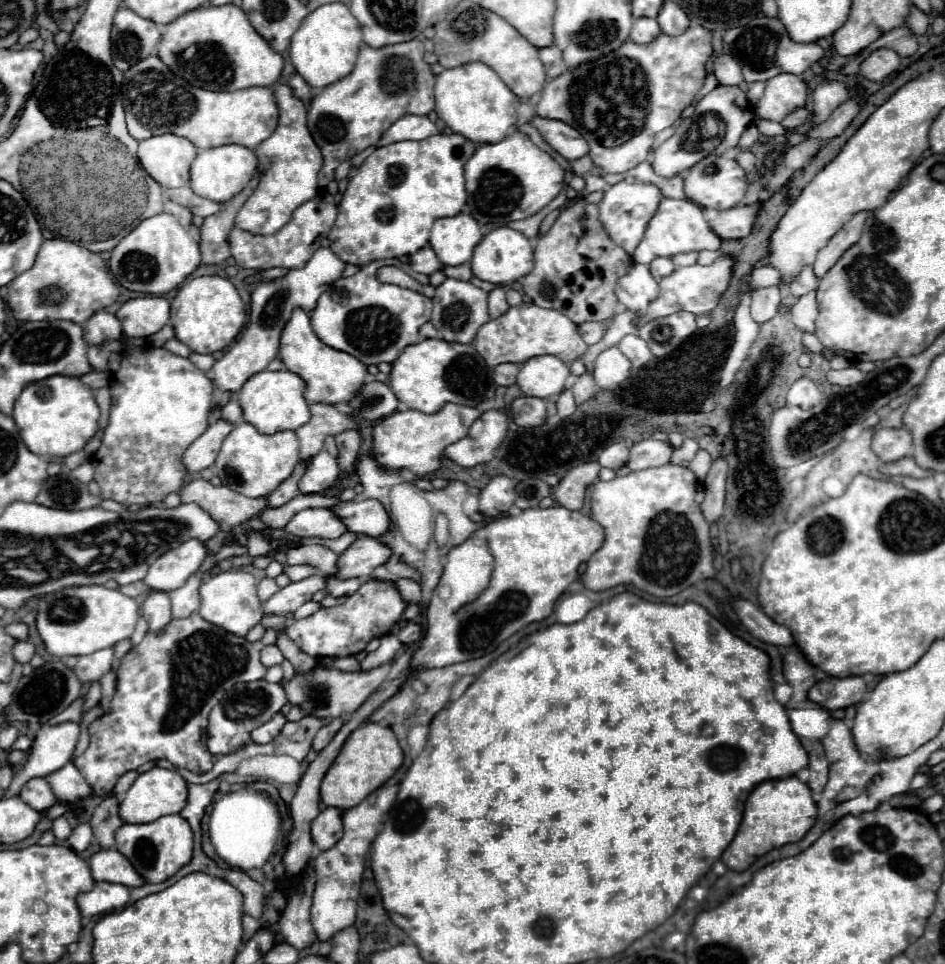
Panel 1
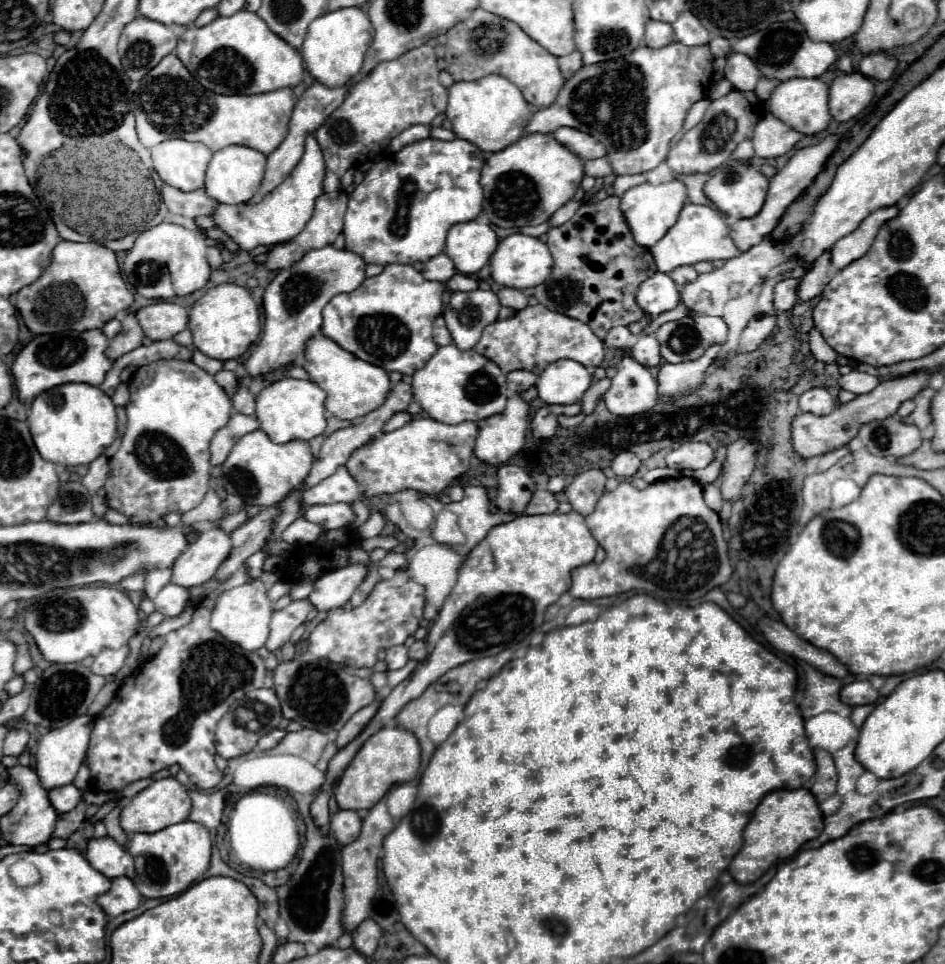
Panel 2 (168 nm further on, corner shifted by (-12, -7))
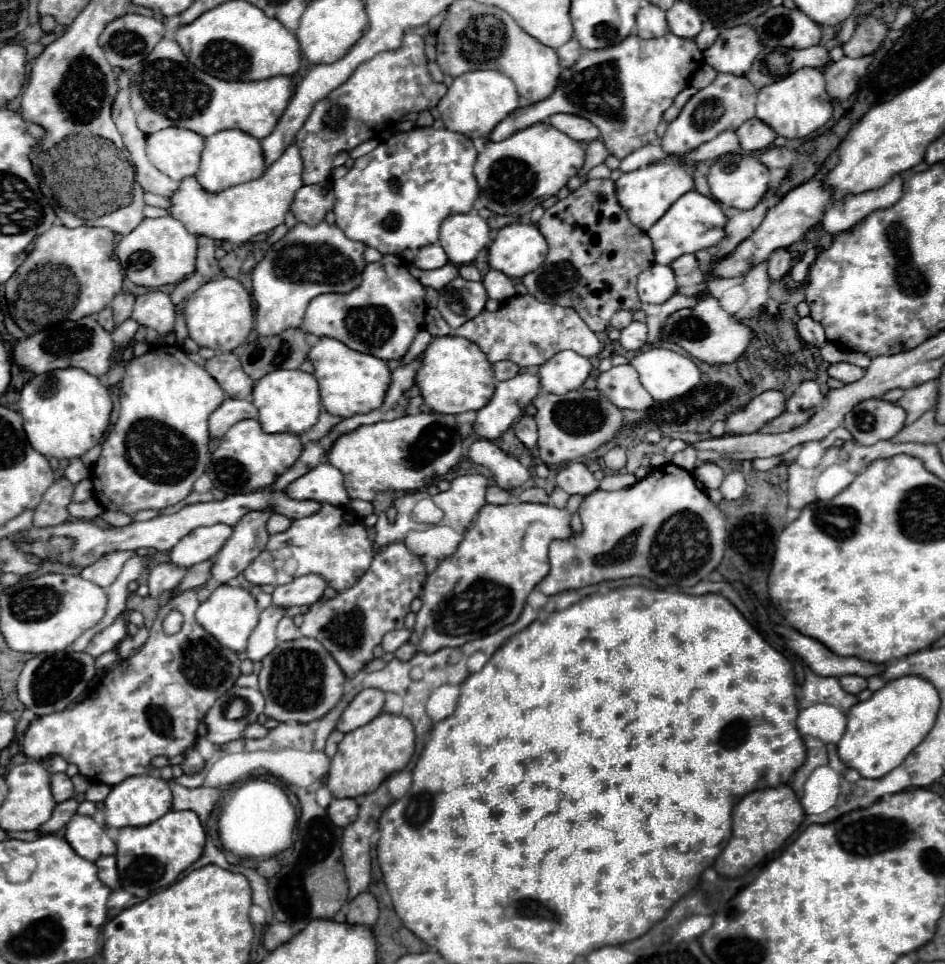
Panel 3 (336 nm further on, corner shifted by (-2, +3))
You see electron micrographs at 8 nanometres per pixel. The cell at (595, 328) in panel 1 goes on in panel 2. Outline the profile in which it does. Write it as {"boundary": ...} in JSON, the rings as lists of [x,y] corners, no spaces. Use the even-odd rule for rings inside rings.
{"boundary":[[[626,326],[612,328],[604,338],[606,348],[626,348],[630,342],[632,342],[632,334],[630,334],[630,330]]]}

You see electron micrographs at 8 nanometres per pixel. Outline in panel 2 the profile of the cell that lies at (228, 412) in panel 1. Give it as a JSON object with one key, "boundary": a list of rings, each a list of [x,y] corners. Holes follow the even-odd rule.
{"boundary":[[[240,382],[240,388],[238,388],[236,396],[232,398],[232,402],[234,402],[234,408],[240,414],[246,414],[246,416],[252,416],[254,414],[254,396],[248,392],[246,382]]]}

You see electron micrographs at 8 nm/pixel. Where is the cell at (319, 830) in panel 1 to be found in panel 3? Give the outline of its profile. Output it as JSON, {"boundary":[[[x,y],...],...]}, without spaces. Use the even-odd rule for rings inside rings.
{"boundary":[[[334,798],[328,806],[330,820],[340,828],[346,828],[348,824],[352,824],[356,820],[356,814],[358,814],[358,804],[352,798],[344,798],[344,800]]]}

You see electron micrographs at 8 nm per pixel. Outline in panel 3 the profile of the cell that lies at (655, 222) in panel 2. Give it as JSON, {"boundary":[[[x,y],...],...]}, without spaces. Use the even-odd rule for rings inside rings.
{"boundary":[[[654,162],[644,168],[638,168],[634,172],[626,172],[616,180],[616,196],[620,206],[626,210],[632,224],[636,224],[640,230],[648,230],[656,220],[664,216],[664,212],[686,192],[694,190],[694,178],[692,170],[682,166],[680,162],[664,164]]]}

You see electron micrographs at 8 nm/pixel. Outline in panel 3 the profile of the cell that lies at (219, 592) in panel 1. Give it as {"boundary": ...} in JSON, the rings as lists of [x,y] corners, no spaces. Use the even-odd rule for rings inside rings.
{"boundary":[[[228,584],[218,586],[212,592],[212,596],[200,604],[196,612],[196,620],[200,622],[200,626],[204,626],[204,630],[208,630],[208,634],[212,634],[222,646],[228,646],[234,652],[246,650],[246,642],[252,630],[256,628],[258,618],[260,618],[260,610],[256,606],[254,596],[244,588],[232,588]]]}

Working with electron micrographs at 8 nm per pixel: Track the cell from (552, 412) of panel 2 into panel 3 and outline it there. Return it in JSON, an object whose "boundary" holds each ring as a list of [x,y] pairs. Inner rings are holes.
{"boundary":[[[522,416],[522,418],[516,422],[514,432],[516,432],[516,438],[518,438],[528,450],[532,450],[532,448],[536,446],[536,440],[538,440],[538,428],[536,428],[534,418]]]}

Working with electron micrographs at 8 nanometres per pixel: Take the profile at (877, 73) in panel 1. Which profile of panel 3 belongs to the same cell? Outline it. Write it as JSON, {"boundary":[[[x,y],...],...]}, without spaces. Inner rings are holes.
{"boundary":[[[868,14],[864,20],[860,20],[852,38],[846,44],[842,44],[842,50],[850,58],[872,54],[880,48],[880,42],[886,38],[886,34],[888,34],[888,26],[876,16]]]}

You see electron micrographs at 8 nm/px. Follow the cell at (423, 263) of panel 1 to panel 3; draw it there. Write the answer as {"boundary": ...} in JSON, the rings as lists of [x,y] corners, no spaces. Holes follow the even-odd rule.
{"boundary":[[[430,244],[430,246],[424,246],[424,248],[416,250],[416,256],[414,256],[414,266],[416,268],[436,270],[436,268],[442,268],[444,264],[448,264],[448,256],[446,256],[446,252],[442,250],[440,244]]]}

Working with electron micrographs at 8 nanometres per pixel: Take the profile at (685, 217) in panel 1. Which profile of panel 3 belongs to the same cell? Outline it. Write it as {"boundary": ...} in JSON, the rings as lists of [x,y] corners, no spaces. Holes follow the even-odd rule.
{"boundary":[[[692,190],[680,196],[668,212],[648,230],[648,236],[654,244],[654,254],[658,264],[672,264],[676,258],[688,252],[698,252],[710,246],[716,246],[724,238],[724,226],[726,216],[720,208],[720,204],[708,196],[702,196],[700,192]]]}

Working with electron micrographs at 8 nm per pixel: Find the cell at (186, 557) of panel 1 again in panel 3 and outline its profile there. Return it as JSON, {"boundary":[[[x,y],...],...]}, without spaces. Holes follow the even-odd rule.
{"boundary":[[[226,524],[196,528],[170,550],[170,562],[180,568],[190,568],[198,562],[210,560],[220,552],[220,546],[224,546],[230,534],[232,534],[232,526]]]}

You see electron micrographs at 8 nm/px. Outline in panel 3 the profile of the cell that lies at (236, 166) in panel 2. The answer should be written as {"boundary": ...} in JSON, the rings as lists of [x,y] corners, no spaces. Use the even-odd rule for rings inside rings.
{"boundary":[[[234,128],[234,130],[216,132],[206,138],[206,148],[202,152],[200,170],[196,172],[196,180],[208,192],[220,192],[230,186],[238,186],[238,184],[260,178],[264,170],[266,170],[266,164],[264,164],[264,154],[260,150],[260,140]]]}

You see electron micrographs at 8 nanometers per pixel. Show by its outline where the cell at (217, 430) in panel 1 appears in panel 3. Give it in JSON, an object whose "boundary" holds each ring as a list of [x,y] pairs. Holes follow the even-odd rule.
{"boundary":[[[226,398],[220,408],[216,408],[210,416],[210,436],[222,438],[230,426],[244,418],[258,418],[258,410],[250,400]]]}

